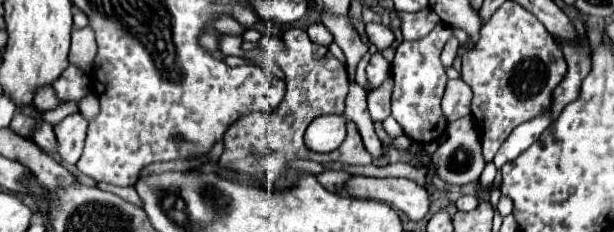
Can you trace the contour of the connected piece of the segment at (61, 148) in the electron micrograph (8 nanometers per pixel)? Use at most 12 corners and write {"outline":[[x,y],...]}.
{"outline":[[68,116],[54,126],[56,154],[74,166],[84,148],[86,118]]}

